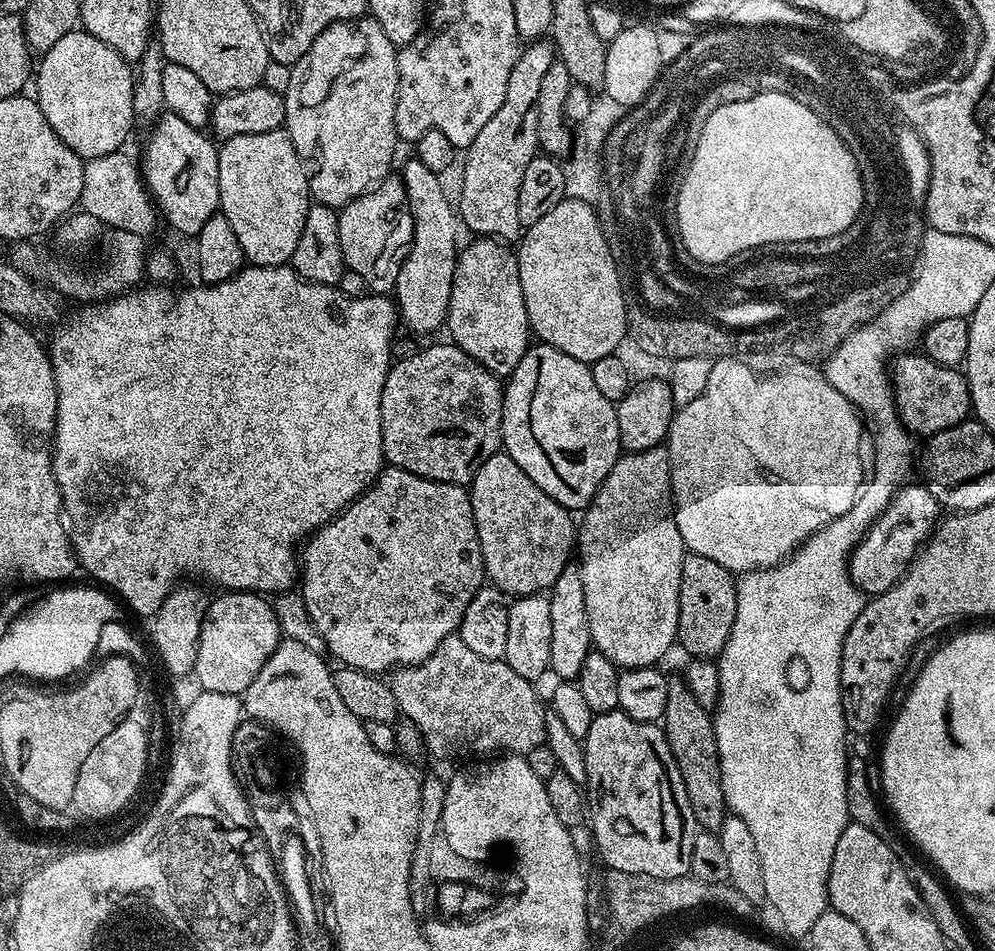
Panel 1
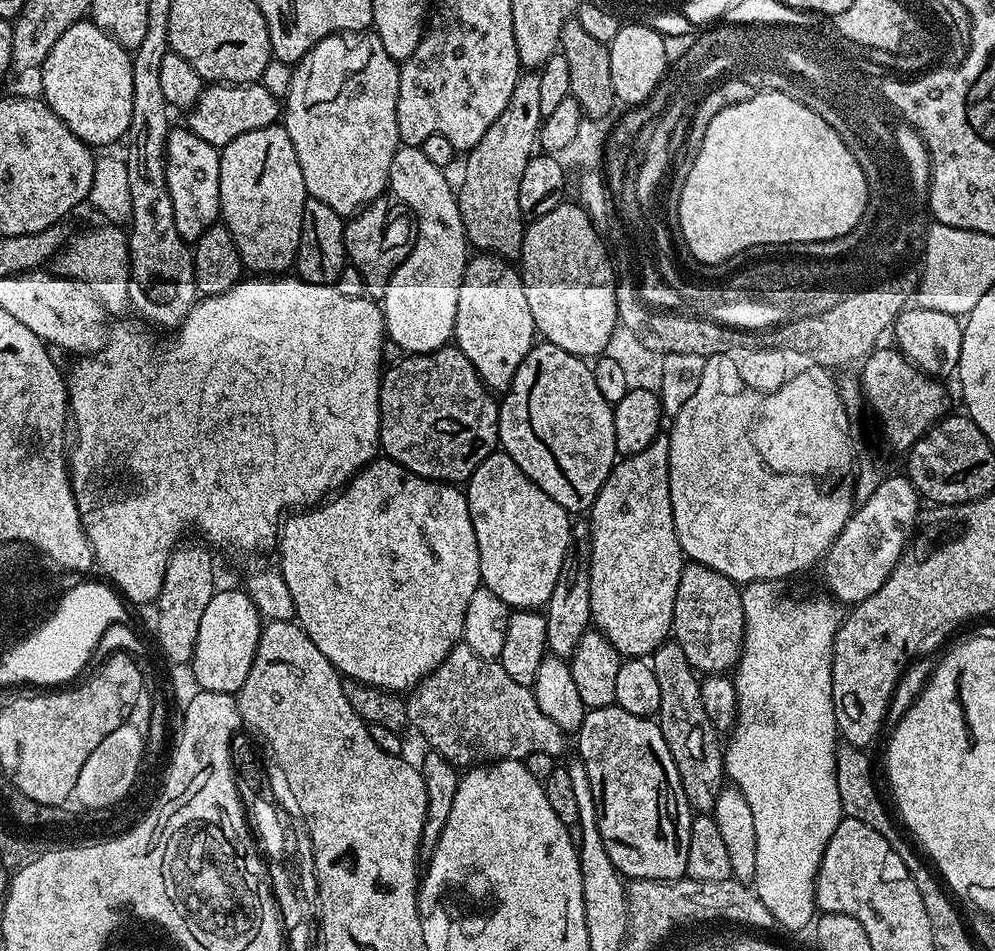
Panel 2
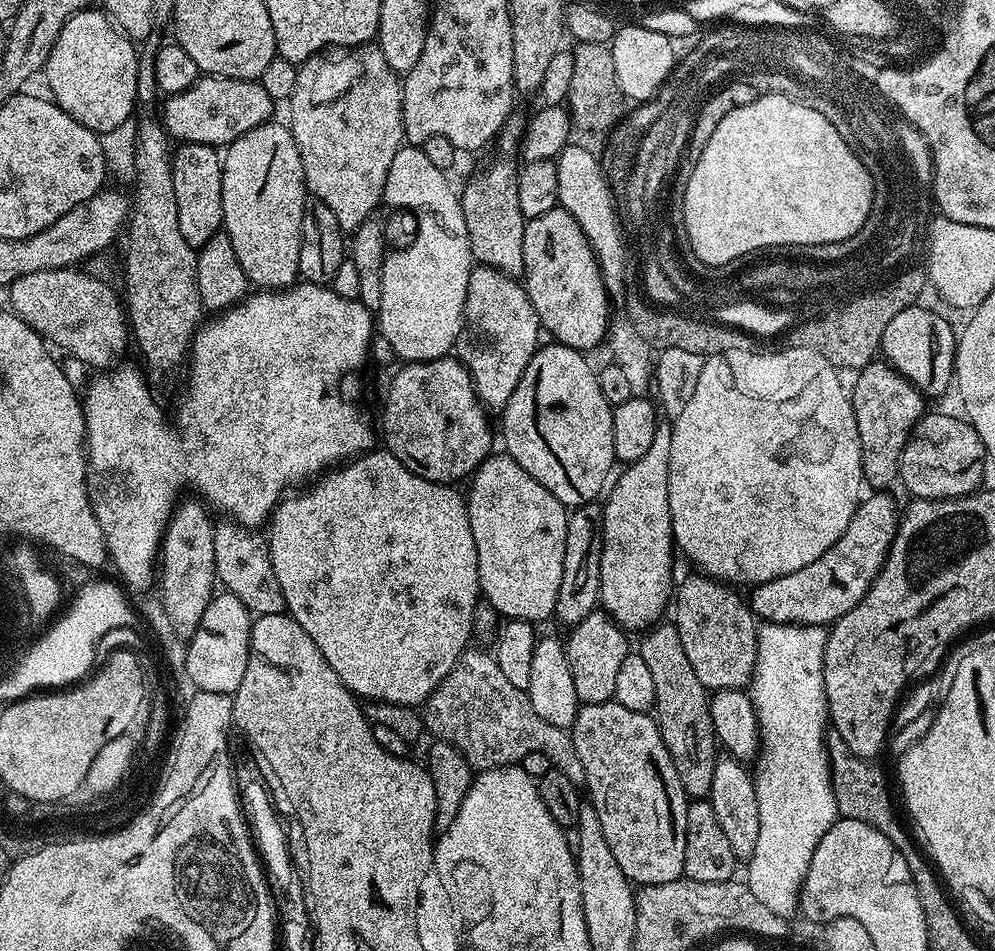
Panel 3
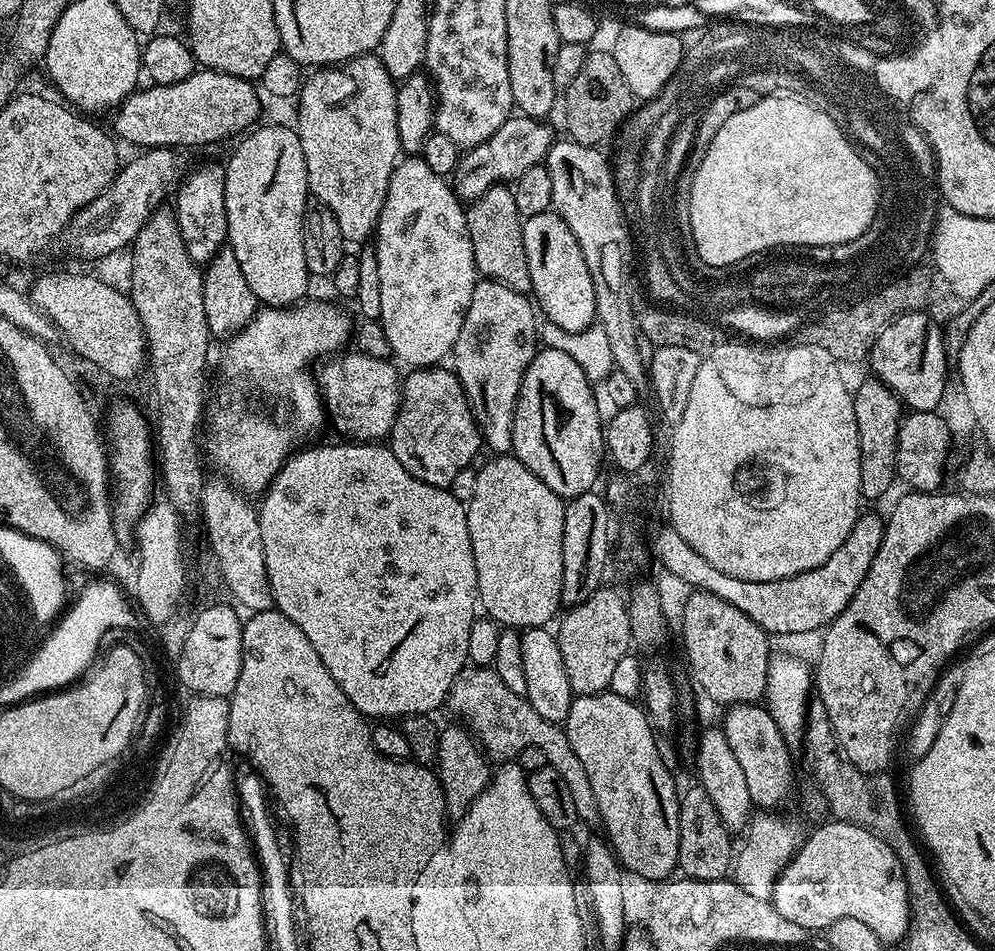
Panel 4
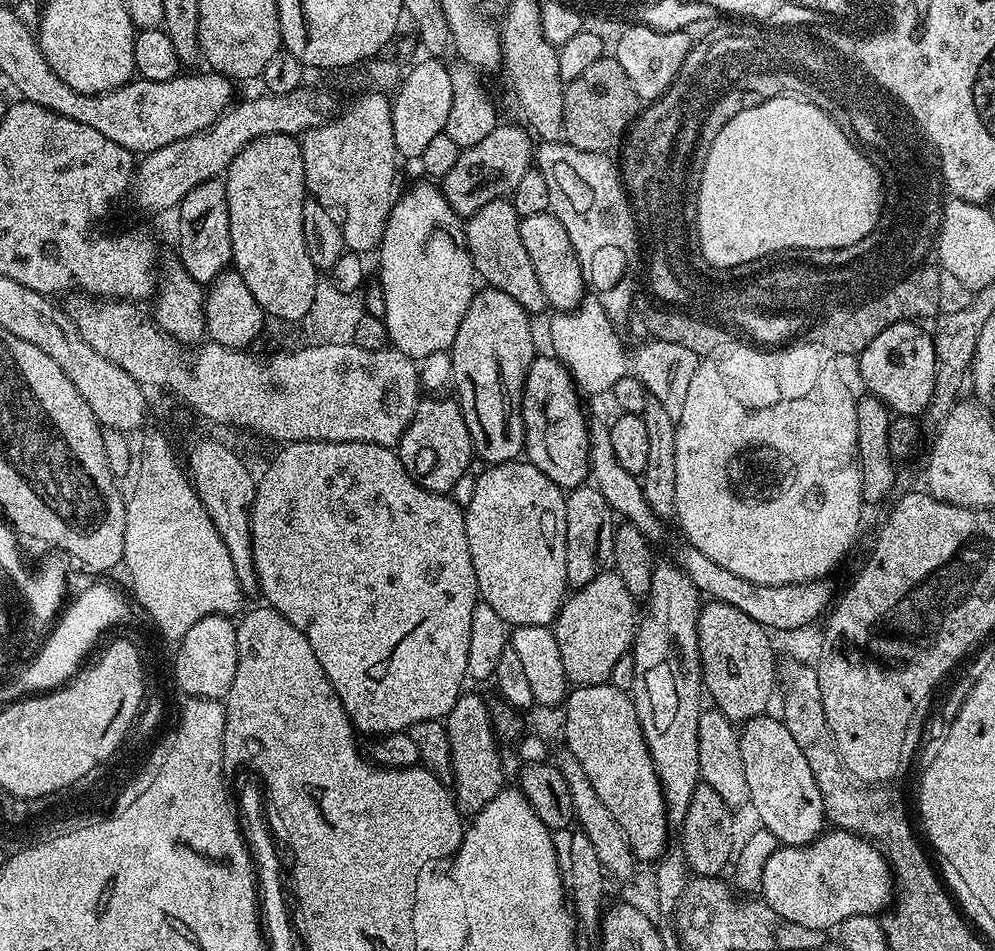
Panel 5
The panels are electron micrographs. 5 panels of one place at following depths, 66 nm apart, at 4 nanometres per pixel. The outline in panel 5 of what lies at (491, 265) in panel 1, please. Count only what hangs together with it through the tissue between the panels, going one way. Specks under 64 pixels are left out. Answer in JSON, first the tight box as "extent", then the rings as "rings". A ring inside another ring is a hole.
{"extent":[450,287,538,465],"rings":[[[481,287],[462,318],[450,349],[452,358],[451,383],[456,386],[455,399],[466,418],[466,430],[470,430],[472,451],[485,461],[485,465],[504,464],[517,459],[524,452],[524,380],[528,368],[538,355],[536,340],[532,337],[530,313],[522,310],[510,294],[502,294],[497,288]]]}

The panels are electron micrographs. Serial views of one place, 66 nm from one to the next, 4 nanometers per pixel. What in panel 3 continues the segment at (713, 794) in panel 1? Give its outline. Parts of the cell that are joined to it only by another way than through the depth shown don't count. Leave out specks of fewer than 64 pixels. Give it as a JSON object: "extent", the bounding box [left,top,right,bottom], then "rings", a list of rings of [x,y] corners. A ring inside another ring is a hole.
{"extent":[638,623,718,798],"rings":[[[664,623],[651,625],[639,637],[638,651],[654,678],[654,719],[666,750],[670,750],[674,770],[678,770],[678,782],[682,782],[682,790],[689,798],[704,798],[714,780],[714,766],[718,759],[718,741],[708,709],[710,692],[694,674],[676,625]]]}

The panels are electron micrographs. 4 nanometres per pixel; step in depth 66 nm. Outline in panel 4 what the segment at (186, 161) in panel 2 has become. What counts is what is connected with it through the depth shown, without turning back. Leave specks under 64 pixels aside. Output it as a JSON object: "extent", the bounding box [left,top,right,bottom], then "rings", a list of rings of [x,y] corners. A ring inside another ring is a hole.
{"extent":[174,164,228,265],"rings":[[[204,164],[181,179],[174,192],[174,215],[186,242],[186,254],[195,264],[205,265],[214,258],[219,248],[225,247],[228,238],[226,226],[226,194],[224,193],[224,164]]]}

